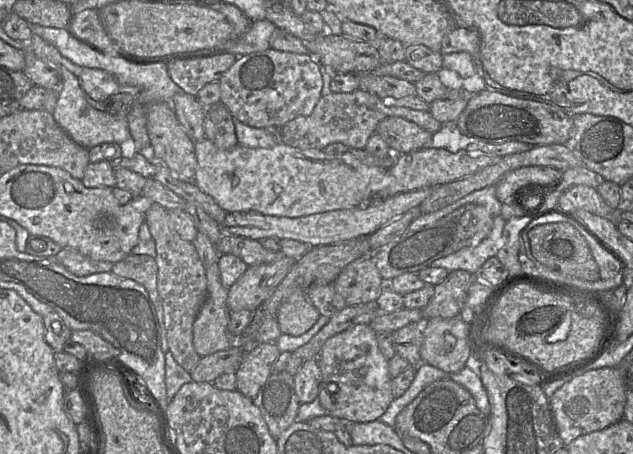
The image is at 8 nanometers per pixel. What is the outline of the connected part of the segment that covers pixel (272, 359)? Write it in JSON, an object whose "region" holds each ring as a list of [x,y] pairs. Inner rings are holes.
{"region":[[[254,343],[246,348],[236,371],[237,390],[253,399],[273,372],[273,366],[280,355],[273,343]]]}

